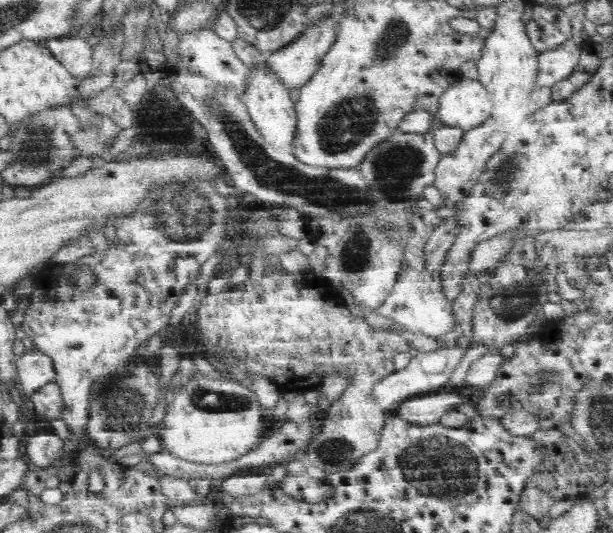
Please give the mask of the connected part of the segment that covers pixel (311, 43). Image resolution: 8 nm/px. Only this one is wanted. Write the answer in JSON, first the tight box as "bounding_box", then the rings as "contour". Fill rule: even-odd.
{"bounding_box":[265,16,338,95],"contour":[[[337,16],[330,17],[315,28],[307,28],[304,34],[301,34],[298,40],[292,41],[290,45],[268,54],[268,59],[265,61],[267,70],[277,76],[286,90],[296,95],[321,66],[324,54],[330,49],[332,42],[336,39],[338,22]]]}

